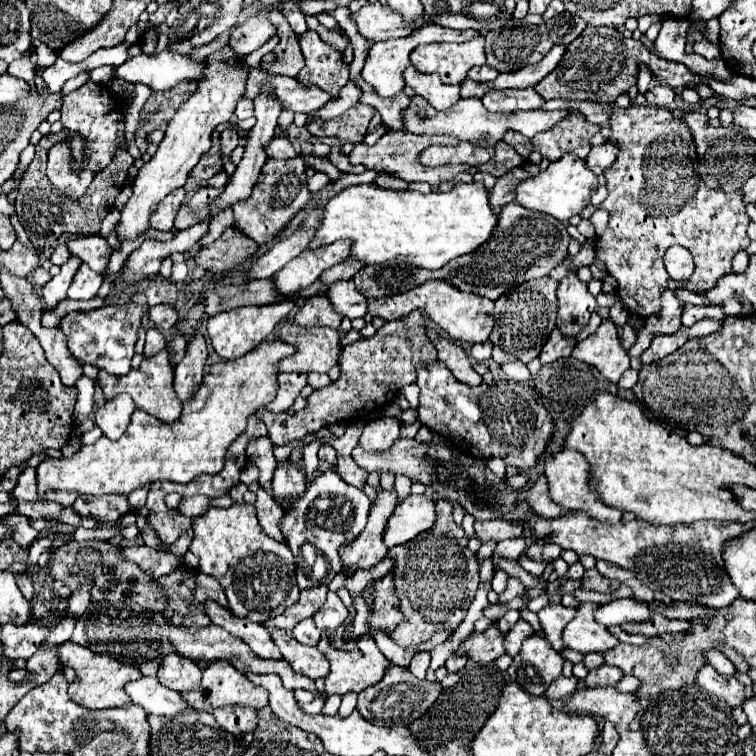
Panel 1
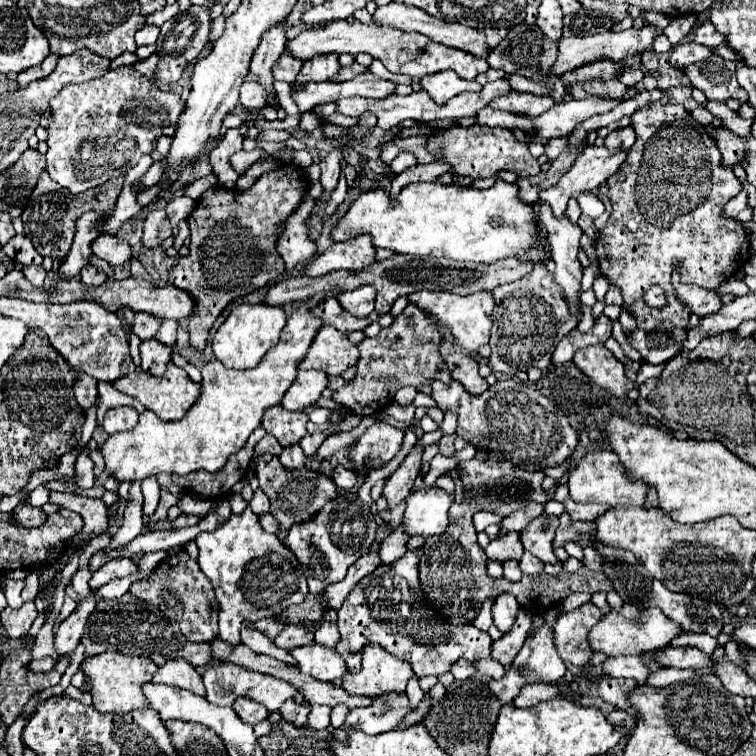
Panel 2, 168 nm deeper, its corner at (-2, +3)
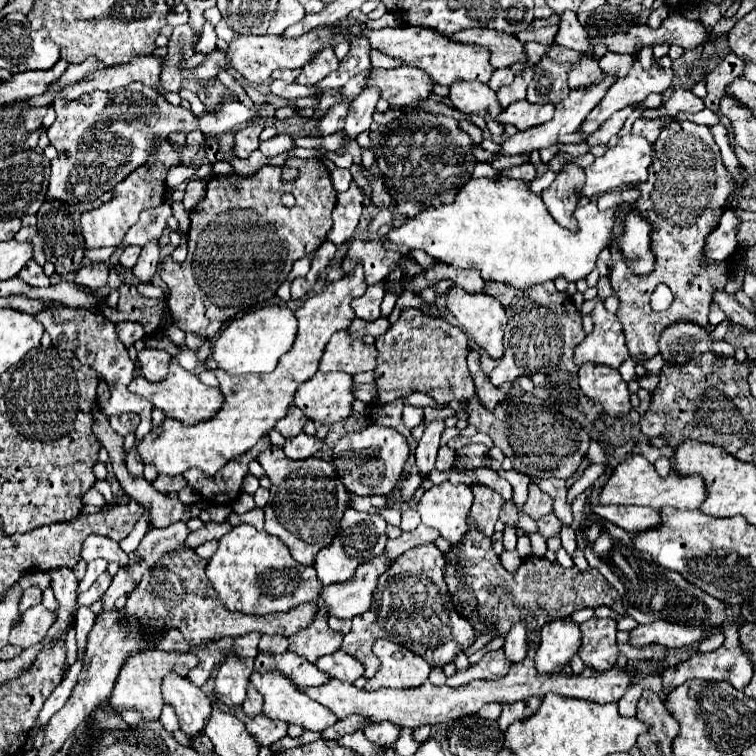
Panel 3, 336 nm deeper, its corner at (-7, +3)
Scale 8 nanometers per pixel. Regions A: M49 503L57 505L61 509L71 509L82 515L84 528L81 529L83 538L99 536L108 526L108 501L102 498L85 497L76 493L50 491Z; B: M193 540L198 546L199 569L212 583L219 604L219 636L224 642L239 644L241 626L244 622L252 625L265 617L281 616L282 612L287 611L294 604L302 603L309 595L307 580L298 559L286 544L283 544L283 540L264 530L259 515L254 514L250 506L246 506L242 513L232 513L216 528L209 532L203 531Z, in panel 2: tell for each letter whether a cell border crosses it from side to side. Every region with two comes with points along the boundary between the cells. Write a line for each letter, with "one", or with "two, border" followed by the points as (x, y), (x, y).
A: one
B: one

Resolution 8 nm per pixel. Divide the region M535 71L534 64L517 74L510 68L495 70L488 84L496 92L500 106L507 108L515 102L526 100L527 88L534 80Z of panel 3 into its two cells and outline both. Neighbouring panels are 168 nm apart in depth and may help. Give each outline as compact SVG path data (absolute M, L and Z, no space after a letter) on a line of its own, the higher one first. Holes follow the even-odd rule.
M529 65L522 71L515 74L513 82L509 85L501 87L496 92L497 99L500 106L507 108L515 102L520 100L526 100L527 88L531 80L534 80L534 73L536 71L536 65Z
M510 68L495 70L488 83L489 87L491 87L493 91L497 92L499 88L507 86L513 82L515 74L516 73L514 73Z

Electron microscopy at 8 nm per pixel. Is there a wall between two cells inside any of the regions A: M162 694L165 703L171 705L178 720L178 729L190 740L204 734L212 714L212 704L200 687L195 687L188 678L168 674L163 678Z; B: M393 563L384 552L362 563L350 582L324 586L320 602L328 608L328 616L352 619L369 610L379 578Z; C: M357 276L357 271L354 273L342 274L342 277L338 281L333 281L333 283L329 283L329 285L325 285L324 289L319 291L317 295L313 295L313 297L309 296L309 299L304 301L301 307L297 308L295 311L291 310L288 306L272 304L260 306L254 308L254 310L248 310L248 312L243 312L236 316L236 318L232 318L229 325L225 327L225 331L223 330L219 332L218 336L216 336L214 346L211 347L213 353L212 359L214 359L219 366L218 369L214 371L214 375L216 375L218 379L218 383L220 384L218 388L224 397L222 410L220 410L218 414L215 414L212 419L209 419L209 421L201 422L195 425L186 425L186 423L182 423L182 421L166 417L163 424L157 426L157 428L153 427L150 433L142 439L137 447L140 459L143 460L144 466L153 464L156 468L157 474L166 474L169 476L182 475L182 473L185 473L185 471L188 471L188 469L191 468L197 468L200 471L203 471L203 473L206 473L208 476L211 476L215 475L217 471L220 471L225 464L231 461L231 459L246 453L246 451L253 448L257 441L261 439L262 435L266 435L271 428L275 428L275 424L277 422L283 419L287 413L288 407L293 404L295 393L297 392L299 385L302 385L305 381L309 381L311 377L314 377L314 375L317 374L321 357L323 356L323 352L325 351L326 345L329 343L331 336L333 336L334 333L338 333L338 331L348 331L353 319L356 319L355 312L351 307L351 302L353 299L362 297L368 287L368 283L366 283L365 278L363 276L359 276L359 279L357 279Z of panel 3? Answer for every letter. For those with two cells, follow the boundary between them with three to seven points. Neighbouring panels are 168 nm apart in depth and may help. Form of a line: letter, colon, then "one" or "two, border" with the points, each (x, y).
A: one
B: one
C: two, border (294, 311), (297, 329), (293, 346), (269, 373), (231, 375), (218, 368)

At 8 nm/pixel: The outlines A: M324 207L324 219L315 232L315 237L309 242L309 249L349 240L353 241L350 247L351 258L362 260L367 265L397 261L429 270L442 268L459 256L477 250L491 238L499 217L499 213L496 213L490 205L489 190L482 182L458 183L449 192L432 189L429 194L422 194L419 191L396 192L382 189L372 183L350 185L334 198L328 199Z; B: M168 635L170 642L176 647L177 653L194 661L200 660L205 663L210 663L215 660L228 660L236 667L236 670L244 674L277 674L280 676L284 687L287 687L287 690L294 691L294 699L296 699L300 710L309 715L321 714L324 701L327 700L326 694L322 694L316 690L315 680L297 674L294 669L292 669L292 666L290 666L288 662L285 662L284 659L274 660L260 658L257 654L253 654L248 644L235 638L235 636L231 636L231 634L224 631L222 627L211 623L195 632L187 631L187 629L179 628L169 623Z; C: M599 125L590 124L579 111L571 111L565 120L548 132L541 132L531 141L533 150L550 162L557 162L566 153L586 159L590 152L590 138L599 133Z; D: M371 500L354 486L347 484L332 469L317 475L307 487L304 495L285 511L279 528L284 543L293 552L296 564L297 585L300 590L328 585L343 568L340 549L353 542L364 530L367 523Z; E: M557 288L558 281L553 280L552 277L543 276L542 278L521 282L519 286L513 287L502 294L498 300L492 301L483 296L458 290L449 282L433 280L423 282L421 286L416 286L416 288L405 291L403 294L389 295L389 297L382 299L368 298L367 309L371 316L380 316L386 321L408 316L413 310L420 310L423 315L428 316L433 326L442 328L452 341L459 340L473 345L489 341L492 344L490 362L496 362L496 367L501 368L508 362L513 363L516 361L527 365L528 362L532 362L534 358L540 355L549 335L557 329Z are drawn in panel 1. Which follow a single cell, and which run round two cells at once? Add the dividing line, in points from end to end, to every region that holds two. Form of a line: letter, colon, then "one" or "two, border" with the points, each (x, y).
A: one
B: two, border (292, 690), (301, 688), (321, 694)
C: one
D: one
E: two, border (495, 301), (492, 311), (493, 326), (488, 336), (489, 340)

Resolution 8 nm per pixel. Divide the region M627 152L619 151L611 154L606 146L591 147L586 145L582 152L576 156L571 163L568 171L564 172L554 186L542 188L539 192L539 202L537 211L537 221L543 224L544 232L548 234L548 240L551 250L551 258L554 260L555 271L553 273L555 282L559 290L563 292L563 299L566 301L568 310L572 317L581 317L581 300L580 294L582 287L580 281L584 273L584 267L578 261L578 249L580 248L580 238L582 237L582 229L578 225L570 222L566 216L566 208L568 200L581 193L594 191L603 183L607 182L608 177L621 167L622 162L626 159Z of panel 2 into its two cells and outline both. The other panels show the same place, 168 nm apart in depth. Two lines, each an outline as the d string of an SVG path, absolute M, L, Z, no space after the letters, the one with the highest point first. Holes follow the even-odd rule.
M584 146L582 152L580 152L579 155L576 156L576 159L571 163L568 171L564 172L562 178L560 178L554 186L540 189L539 202L547 203L547 206L550 206L555 217L562 218L566 216L568 200L581 193L594 191L603 185L603 183L605 184L608 177L613 175L618 167L621 167L626 156L627 152L625 151L611 154L611 152L606 149L606 146Z
M541 202L538 205L537 221L543 224L544 232L548 234L548 240L551 250L551 258L554 260L555 271L553 273L555 282L559 290L563 292L563 299L566 301L568 310L570 310L572 317L581 317L581 300L580 294L582 287L580 281L584 273L584 267L578 261L578 249L580 248L580 238L582 237L582 229L578 225L570 222L567 216L562 218L555 217L553 211L547 203Z

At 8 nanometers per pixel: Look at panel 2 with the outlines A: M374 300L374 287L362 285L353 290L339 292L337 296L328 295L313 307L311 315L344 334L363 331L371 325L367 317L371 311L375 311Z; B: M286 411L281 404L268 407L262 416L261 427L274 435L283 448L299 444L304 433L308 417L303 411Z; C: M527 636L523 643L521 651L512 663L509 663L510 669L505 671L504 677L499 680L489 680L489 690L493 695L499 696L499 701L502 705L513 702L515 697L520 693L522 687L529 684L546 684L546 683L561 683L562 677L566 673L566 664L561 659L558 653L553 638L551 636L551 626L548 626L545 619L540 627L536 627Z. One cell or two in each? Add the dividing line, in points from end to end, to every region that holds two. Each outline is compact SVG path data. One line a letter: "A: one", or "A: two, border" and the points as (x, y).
A: two, border (337, 296), (336, 298), (339, 303), (351, 314), (366, 318)
B: one
C: one

